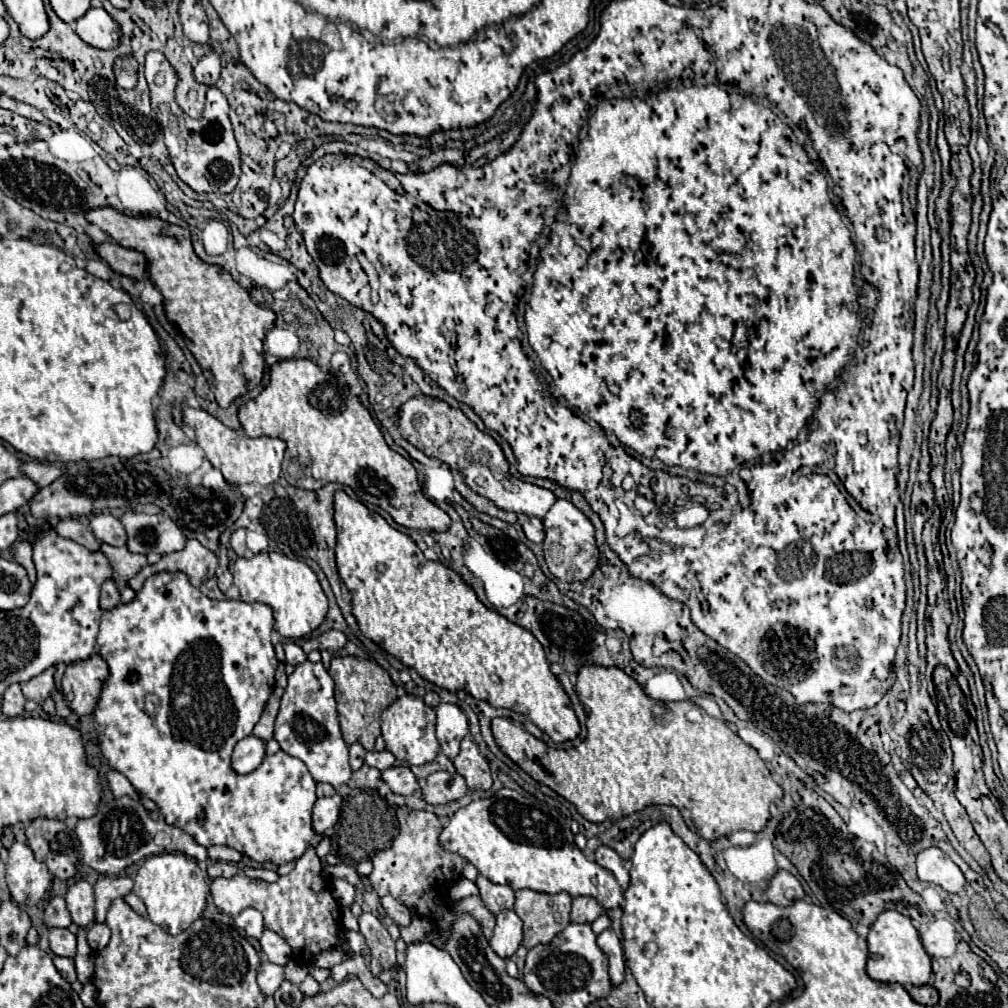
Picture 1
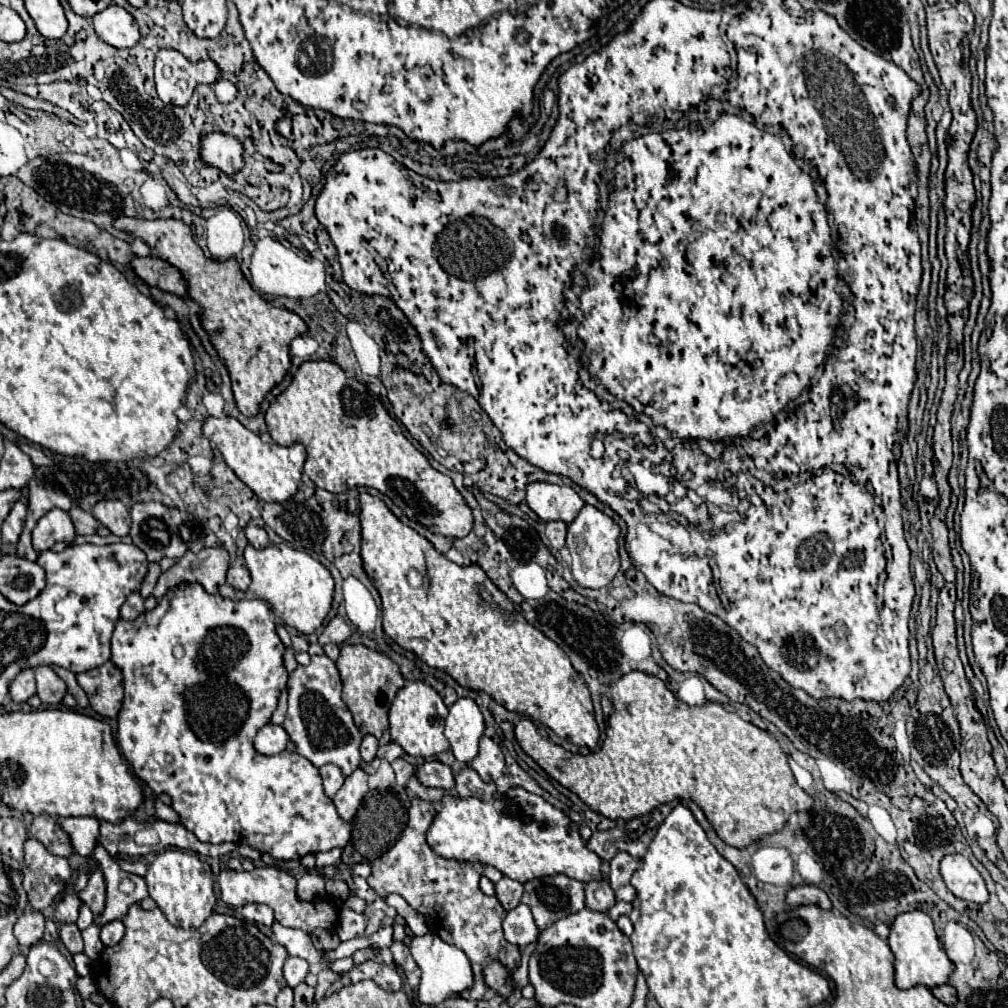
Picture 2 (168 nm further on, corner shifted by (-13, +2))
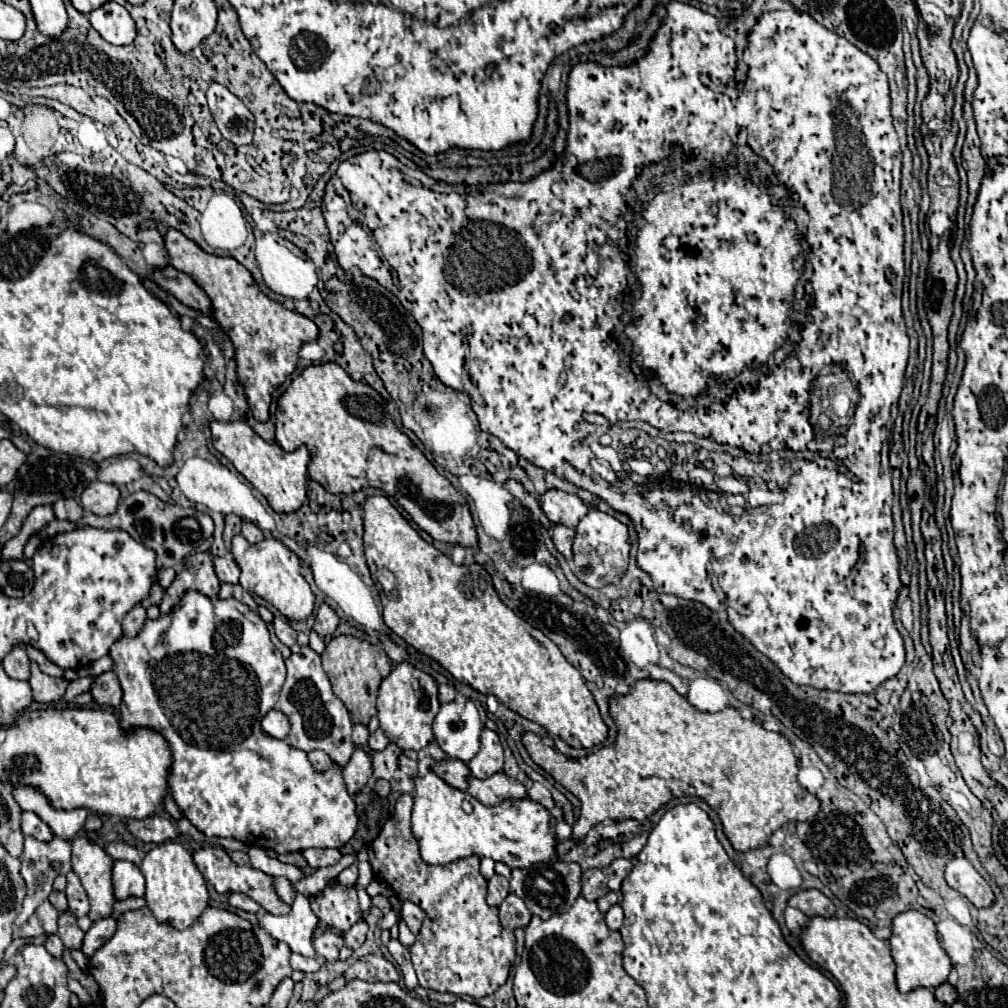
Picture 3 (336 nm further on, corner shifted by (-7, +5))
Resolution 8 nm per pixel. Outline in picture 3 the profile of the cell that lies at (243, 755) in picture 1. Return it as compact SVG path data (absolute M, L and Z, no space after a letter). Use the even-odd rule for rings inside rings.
M273 709L273 711L269 711L269 713L263 717L261 727L263 727L263 731L265 731L267 735L271 735L271 737L275 737L275 739L285 739L287 733L289 733L289 717L283 715L281 711Z

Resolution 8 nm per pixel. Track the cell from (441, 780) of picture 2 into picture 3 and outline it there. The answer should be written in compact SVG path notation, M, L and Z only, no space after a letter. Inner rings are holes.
M449 759L449 761L443 761L439 767L433 767L433 771L435 771L445 783L449 783L451 787L461 789L461 791L467 791L469 777L471 777L471 771L469 771L467 763L457 761L457 759Z

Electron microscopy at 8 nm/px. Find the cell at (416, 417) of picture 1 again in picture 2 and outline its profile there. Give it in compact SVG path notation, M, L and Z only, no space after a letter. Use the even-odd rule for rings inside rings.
M531 482L527 486L527 504L545 522L549 520L571 522L585 502L571 486Z

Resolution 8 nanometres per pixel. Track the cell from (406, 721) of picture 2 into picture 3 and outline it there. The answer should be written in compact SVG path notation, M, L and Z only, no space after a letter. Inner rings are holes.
M409 663L393 665L391 673L381 681L377 695L379 725L389 737L389 741L399 745L401 749L415 749L415 751L423 749L429 741L433 741L431 723L437 713L439 713L439 701L435 679Z

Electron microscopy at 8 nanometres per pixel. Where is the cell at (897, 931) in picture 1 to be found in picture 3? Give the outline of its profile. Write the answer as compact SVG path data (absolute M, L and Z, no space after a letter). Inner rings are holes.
M919 911L899 913L893 919L893 935L889 939L889 945L891 945L893 959L897 963L897 985L901 993L909 993L917 987L935 989L947 981L953 965L937 939L935 923L927 915Z

